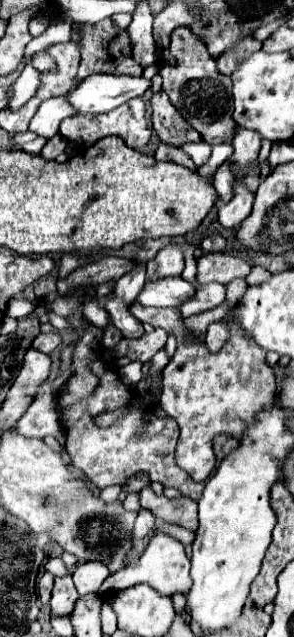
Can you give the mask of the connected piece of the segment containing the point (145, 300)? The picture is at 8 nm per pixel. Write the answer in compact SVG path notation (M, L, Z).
M161 277L147 281L143 291L137 295L137 303L147 307L181 307L187 299L195 295L195 287L183 277Z

